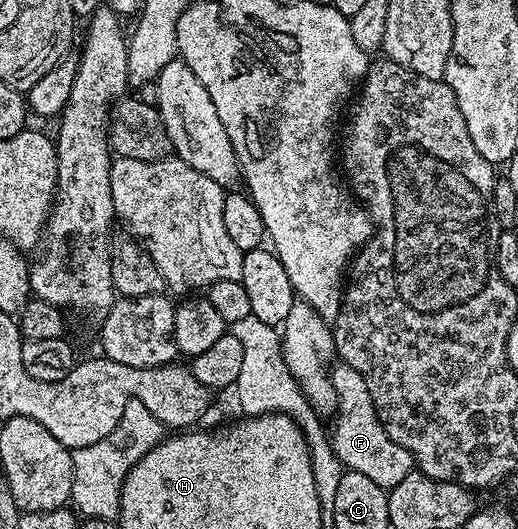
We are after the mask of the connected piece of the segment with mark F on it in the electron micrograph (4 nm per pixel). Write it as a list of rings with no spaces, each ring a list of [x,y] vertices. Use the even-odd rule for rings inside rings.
[[[339,362],[330,371],[330,380],[338,394],[338,405],[332,419],[334,429],[332,425],[329,439],[343,468],[364,473],[364,477],[369,477],[371,481],[376,481],[376,485],[387,489],[400,485],[400,481],[404,481],[408,473],[416,470],[414,455],[404,449],[404,445],[396,445],[396,441],[392,441],[388,433],[384,433],[372,405],[372,397],[364,385],[364,377],[360,377],[360,373],[356,373],[356,369],[352,369],[347,363]]]

